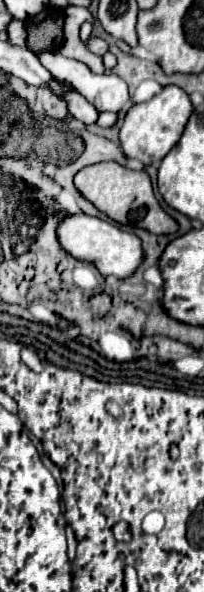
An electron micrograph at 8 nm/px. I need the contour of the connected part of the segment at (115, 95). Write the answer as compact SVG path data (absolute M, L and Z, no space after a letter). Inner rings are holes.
M35 52L37 60L57 78L67 80L99 112L121 112L129 92L123 78L115 74L91 74L89 68L59 52Z

